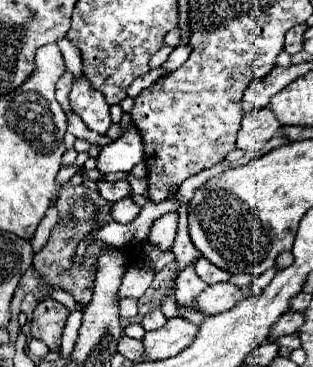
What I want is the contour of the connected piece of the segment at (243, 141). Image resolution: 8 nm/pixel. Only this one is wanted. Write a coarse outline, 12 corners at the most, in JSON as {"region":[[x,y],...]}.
{"region":[[268,106],[242,118],[236,148],[258,152],[280,122]]}

